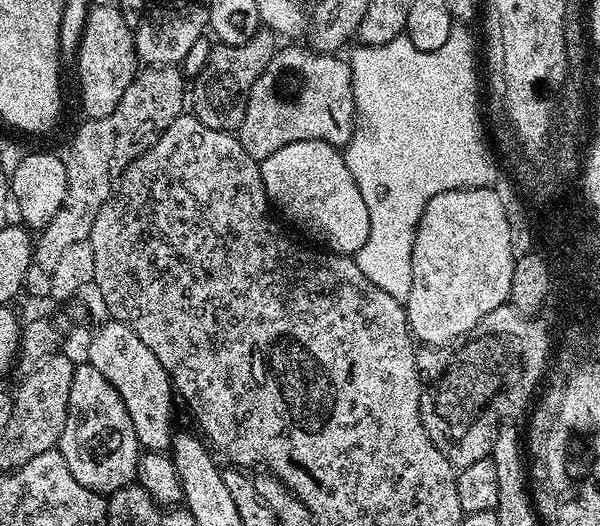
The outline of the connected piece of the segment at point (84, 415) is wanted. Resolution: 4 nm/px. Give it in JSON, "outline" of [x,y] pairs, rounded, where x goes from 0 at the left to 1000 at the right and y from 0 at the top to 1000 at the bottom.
{"outline":[[[147,688],[130,690],[122,702],[115,785],[98,857],[125,916],[145,924],[153,935],[180,939],[223,918],[232,846],[212,772],[198,757],[192,734],[185,734],[185,726]]]}

